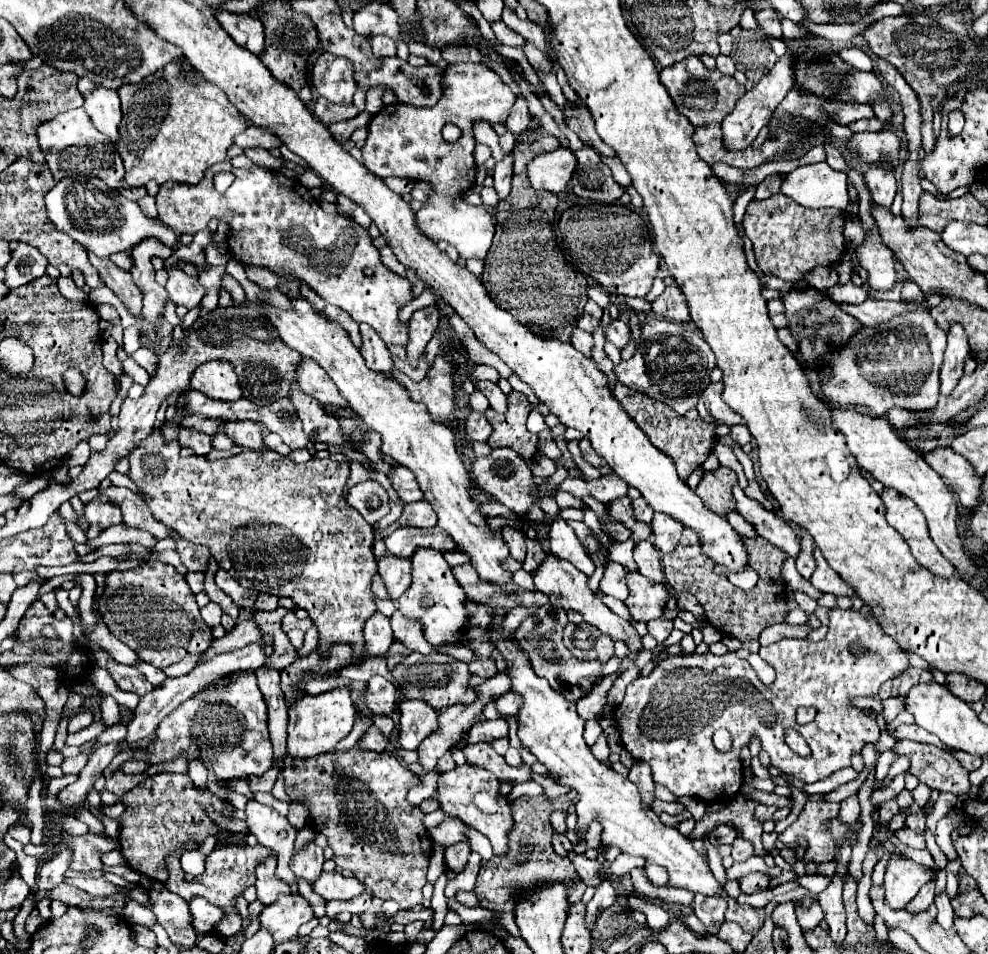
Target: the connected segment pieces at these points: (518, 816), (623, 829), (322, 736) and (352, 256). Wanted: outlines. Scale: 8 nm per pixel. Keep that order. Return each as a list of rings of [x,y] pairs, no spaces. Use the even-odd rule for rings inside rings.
[[[520,796],[510,804],[514,826],[508,838],[508,854],[494,856],[492,860],[480,864],[478,880],[482,880],[482,892],[476,890],[476,896],[482,902],[482,908],[488,908],[492,912],[514,912],[518,896],[526,896],[534,892],[534,888],[540,890],[550,884],[564,884],[568,894],[576,888],[580,876],[574,870],[572,862],[568,858],[558,856],[552,844],[548,842],[548,836],[554,834],[550,826],[550,814],[554,810],[562,810],[562,806],[568,806],[564,796],[560,796],[558,800],[548,800],[544,796]]]
[[[492,608],[492,624],[486,628],[486,634],[490,638],[490,644],[504,656],[506,660],[506,674],[512,680],[512,692],[522,696],[522,706],[518,710],[518,738],[520,742],[542,762],[550,774],[556,776],[558,784],[568,786],[570,790],[578,792],[576,802],[576,836],[578,840],[584,838],[586,830],[592,822],[598,822],[602,826],[602,844],[616,846],[626,854],[642,856],[646,864],[658,864],[666,868],[668,872],[668,886],[684,888],[690,892],[700,892],[704,896],[718,896],[724,898],[728,908],[724,914],[726,922],[736,922],[742,926],[744,932],[756,934],[764,924],[764,908],[754,908],[748,904],[738,904],[736,898],[730,898],[724,888],[716,882],[706,852],[698,852],[692,842],[682,836],[674,826],[666,826],[660,822],[660,818],[642,804],[636,784],[632,784],[628,778],[622,778],[616,774],[610,766],[600,762],[592,752],[590,746],[584,742],[584,720],[576,712],[576,704],[564,700],[560,692],[556,692],[546,678],[536,676],[530,664],[528,652],[518,644],[514,638],[514,632],[504,636],[504,620],[506,620],[504,608]]]
[[[334,688],[328,692],[322,692],[318,696],[304,696],[288,710],[290,722],[288,722],[288,754],[298,758],[310,758],[318,756],[322,752],[334,750],[334,746],[350,734],[354,720],[356,720],[356,708],[350,698],[350,688]]]
[[[220,162],[210,166],[202,180],[198,184],[182,184],[182,182],[166,182],[160,186],[158,196],[158,220],[172,228],[176,234],[196,234],[198,230],[204,230],[210,222],[210,218],[218,218],[230,224],[230,236],[228,246],[230,252],[242,262],[242,264],[256,264],[266,266],[278,274],[292,274],[298,280],[306,280],[310,288],[314,288],[320,296],[324,296],[326,302],[346,310],[358,324],[366,322],[370,324],[380,338],[386,344],[408,344],[408,322],[400,320],[400,310],[412,302],[412,282],[406,276],[400,276],[386,268],[380,260],[380,250],[372,244],[372,236],[366,228],[356,224],[352,218],[342,214],[328,214],[320,208],[318,200],[310,194],[306,186],[302,186],[296,178],[288,178],[280,172],[252,166],[248,170],[234,168],[230,162]],[[220,170],[232,172],[234,184],[224,192],[216,192],[214,188],[214,174]]]

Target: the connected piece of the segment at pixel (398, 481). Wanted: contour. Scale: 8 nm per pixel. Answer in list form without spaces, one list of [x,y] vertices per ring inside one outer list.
[[[398,466],[394,476],[390,478],[392,482],[392,488],[398,492],[398,496],[404,500],[404,502],[418,502],[418,500],[424,500],[422,496],[422,490],[418,486],[418,480],[414,476],[414,472],[410,472],[408,468],[402,468]]]

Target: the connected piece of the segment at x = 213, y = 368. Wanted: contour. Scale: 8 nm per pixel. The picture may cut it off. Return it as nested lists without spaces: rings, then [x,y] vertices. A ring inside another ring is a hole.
[[[216,360],[198,366],[198,370],[192,374],[190,386],[194,390],[204,392],[208,398],[216,398],[216,400],[234,402],[242,398],[238,376],[234,372],[232,362],[228,360]]]

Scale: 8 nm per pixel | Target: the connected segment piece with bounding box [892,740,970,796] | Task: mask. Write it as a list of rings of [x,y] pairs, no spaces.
[[[898,740],[892,750],[896,754],[910,756],[912,764],[908,772],[914,774],[920,782],[928,784],[932,790],[952,792],[956,796],[970,790],[968,772],[950,752],[932,744],[920,744],[912,740]]]

